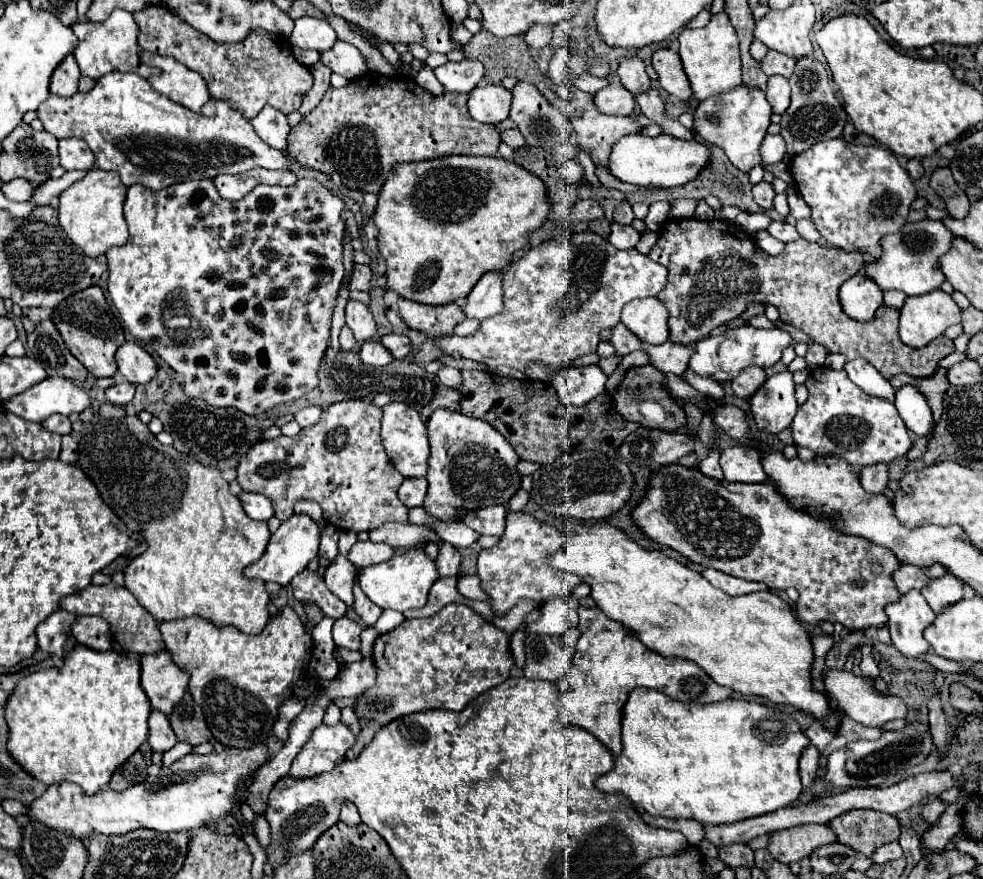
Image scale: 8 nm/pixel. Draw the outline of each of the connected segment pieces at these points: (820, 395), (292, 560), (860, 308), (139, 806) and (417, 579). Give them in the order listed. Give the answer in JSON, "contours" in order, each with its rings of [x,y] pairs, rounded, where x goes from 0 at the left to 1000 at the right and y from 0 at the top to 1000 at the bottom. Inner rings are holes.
{"contours":[[[[832,419],[824,423],[820,432],[822,455],[812,464],[806,480],[808,505],[824,510],[830,519],[855,519],[867,530],[885,530],[893,526],[907,526],[922,519],[928,507],[928,498],[914,476],[914,466],[907,457],[891,453],[873,441],[859,421]]],[[[299,585],[299,589],[285,596],[283,605],[277,608],[277,612],[273,617],[273,623],[271,623],[269,633],[262,639],[254,642],[248,648],[248,653],[252,658],[264,658],[269,662],[283,662],[285,667],[293,667],[295,660],[301,653],[305,653],[307,648],[311,648],[313,639],[323,633],[323,621],[326,621],[323,596],[311,585]]],[[[869,312],[855,325],[855,346],[867,364],[883,366],[897,348],[897,330],[881,312]]],[[[267,844],[252,853],[230,851],[228,856],[208,860],[193,856],[175,871],[163,874],[159,883],[151,883],[144,892],[132,894],[126,901],[100,899],[90,906],[81,894],[59,890],[49,894],[47,901],[31,915],[31,931],[65,949],[75,949],[77,953],[85,953],[90,947],[104,947],[112,951],[140,942],[153,942],[159,947],[195,944],[216,935],[218,931],[236,926],[236,919],[242,917],[242,894],[256,885],[271,865],[275,865],[273,844]]],[[[417,626],[413,630],[401,630],[399,637],[383,642],[383,644],[374,644],[366,648],[366,667],[368,673],[389,694],[397,692],[397,694],[417,694],[417,692],[429,692],[435,683],[435,673],[437,667],[446,660],[446,648],[442,644],[442,639],[429,628],[429,626]]]]}

